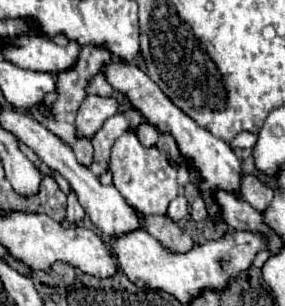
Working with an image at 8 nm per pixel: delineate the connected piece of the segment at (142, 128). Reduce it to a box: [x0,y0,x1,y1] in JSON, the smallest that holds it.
[136,123,158,147]

